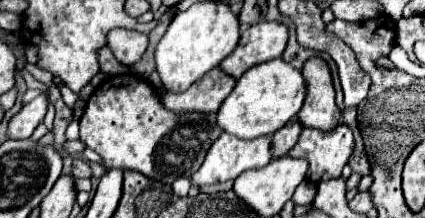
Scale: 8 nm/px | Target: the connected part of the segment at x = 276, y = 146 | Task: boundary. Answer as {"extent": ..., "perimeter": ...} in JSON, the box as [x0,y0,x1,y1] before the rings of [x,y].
{"extent":[272,118,300,158],"perimeter":[[[292,118],[286,126],[282,126],[274,136],[272,136],[272,158],[282,158],[288,154],[288,150],[298,142],[300,136],[300,122],[298,118]]]}

